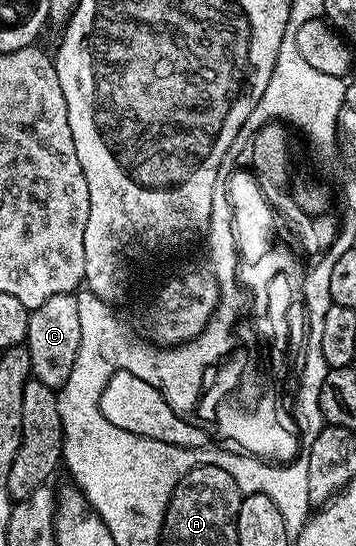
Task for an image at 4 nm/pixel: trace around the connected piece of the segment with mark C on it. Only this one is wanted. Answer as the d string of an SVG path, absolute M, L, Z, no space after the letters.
M75 295L51 296L49 300L42 300L40 308L30 311L28 336L24 345L30 357L33 381L48 384L48 388L55 392L61 390L72 373L80 347L79 309Z

